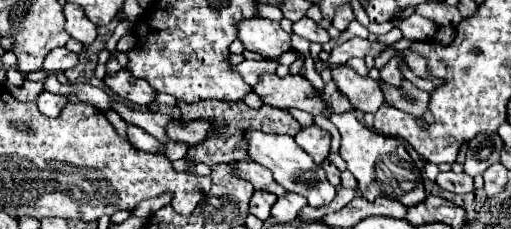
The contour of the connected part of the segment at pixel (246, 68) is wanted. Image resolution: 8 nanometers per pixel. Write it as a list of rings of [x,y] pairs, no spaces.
[[[244,60],[242,64],[232,64],[234,72],[238,72],[246,84],[256,86],[254,82],[260,78],[262,72],[276,72],[276,62],[266,62],[266,60]]]

